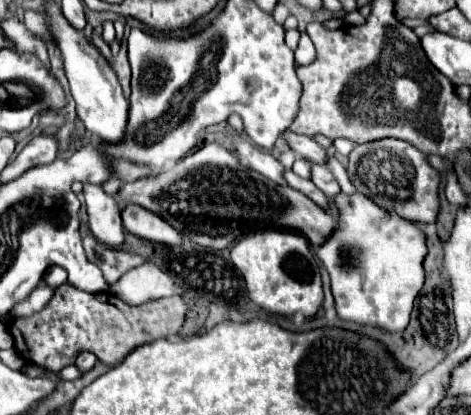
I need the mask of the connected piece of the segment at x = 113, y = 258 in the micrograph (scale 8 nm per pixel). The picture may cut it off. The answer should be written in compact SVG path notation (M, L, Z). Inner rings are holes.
M90 234L84 236L84 250L86 250L86 256L90 258L90 262L94 262L102 270L102 274L110 286L114 282L118 282L120 276L126 274L130 268L140 266L144 262L140 256L132 256L128 252L112 250L112 248L100 244Z

